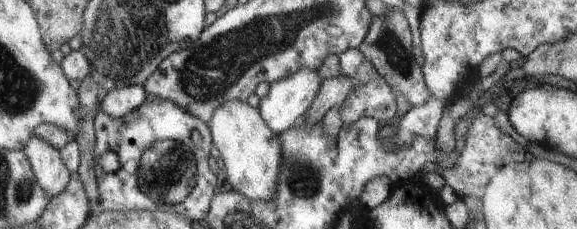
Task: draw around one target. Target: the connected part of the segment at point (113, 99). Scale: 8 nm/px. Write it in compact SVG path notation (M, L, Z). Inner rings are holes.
M140 85L110 89L104 94L100 102L100 108L110 116L119 117L136 108L145 96L145 90Z

